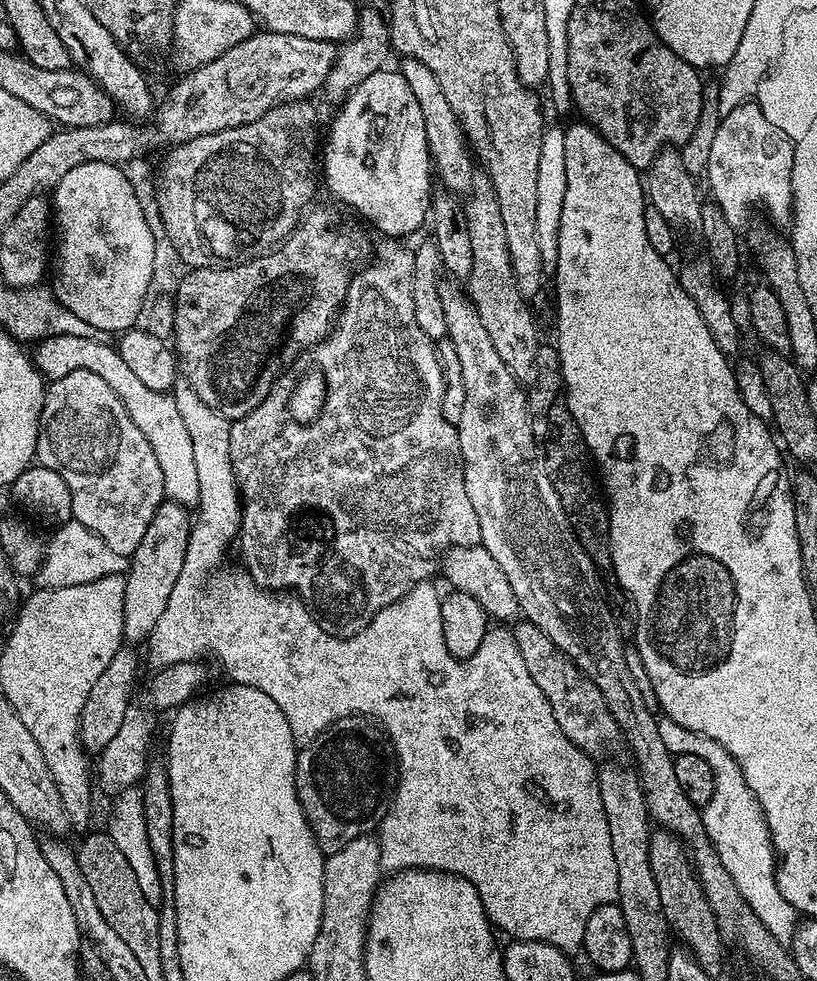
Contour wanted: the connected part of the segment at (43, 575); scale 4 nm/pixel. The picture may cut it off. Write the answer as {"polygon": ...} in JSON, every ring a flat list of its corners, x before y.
{"polygon":[[71,519,68,523,59,525,55,531,52,537,47,537,44,560,34,577,37,589,82,586,98,578,127,573,130,567,129,557,118,554,118,550,110,550,110,546,106,546,106,542,98,538,98,534,78,521]]}

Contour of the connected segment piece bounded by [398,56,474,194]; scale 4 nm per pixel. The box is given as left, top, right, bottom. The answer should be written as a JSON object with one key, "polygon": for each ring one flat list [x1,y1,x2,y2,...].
{"polygon":[[413,56,403,57,399,62,401,64,398,64,398,70,406,78,407,85,410,86,418,106,422,109,428,152,432,156,433,167,439,181,441,178,445,184,443,187,453,193,462,194,466,189,469,191,473,187,474,166,468,154,468,142,453,108,446,99,446,94,442,93,438,78,434,77,434,72,425,63]]}

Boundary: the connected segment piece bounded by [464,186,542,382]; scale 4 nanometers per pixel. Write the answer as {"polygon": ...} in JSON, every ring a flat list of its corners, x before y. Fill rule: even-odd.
{"polygon":[[491,187,478,188,468,196,473,195,466,200,464,210,470,230,470,246,474,250,474,266,466,278,466,284,474,293,476,309,486,326,486,334,490,334,490,342,494,342,494,350,498,350,502,362,506,362,516,379,524,382,535,369,542,340,536,337,536,320,524,301,527,300,525,293,516,285,510,250,506,248,506,229,502,227,502,214,498,211,496,196]]}

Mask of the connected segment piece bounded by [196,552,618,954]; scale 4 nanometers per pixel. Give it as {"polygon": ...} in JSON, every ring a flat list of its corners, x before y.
{"polygon":[[212,552,196,556,196,572,200,572,200,576,196,576,196,584,212,585,212,596,216,596,212,604,216,604,216,612,220,612,220,616,212,612,212,624,220,620,220,636,212,636,212,644,216,644,216,649,211,655,224,663,229,676,227,679,233,684,245,684,270,694,270,698,278,702,282,714,286,714,286,722,290,722,290,730,297,745,309,744,334,722,347,716,371,718,390,741,398,761,398,783,392,803,388,805,388,812,384,815,383,822,378,825,381,869,435,870,465,876,478,890,488,919,501,933,504,931,508,938,546,942,566,953,575,953,575,948,577,951,583,945,586,922,590,922,590,914,594,914,598,906,616,900,618,862,614,862,614,850,610,846,610,826,606,822,606,810,600,797,597,765,592,765,593,757,589,753,574,746,570,738,562,734,550,710,550,702,546,702,546,694,538,690,538,682,530,678,530,670,526,670,526,662,522,662,515,635,509,629,507,632,504,629,507,627,504,626,489,627,486,638,482,638,482,646,478,646,475,654,469,660,456,660,450,650,446,650,446,638,442,634,441,593,436,593,434,585,421,582,414,585,400,600,382,609,358,634,331,636,305,601,292,594,273,594,261,588,251,576,239,576,236,572,224,572,221,568,216,560,212,560]]}

